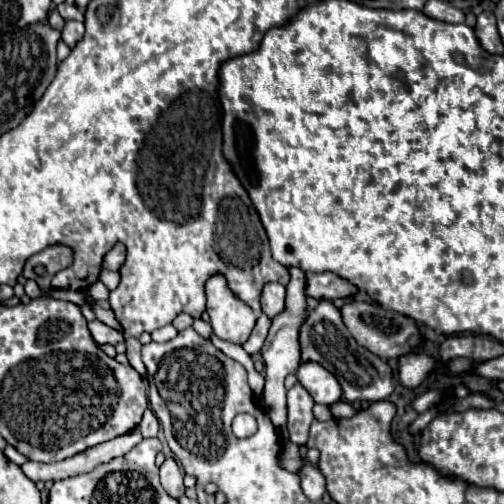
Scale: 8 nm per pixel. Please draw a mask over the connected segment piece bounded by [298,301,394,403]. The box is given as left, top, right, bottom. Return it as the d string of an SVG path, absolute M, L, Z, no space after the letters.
M320 301L312 311L308 311L304 323L300 325L298 333L300 341L300 363L314 361L328 369L340 383L344 391L344 399L354 403L354 401L380 401L386 399L394 391L392 383L392 369L386 361L364 349L350 337L340 309L332 301Z

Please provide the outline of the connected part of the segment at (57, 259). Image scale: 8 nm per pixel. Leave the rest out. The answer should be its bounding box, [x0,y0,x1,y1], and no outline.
[22,245,72,289]

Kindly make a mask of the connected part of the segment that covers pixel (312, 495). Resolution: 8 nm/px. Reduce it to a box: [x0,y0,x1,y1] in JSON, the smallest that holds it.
[300,463,326,503]

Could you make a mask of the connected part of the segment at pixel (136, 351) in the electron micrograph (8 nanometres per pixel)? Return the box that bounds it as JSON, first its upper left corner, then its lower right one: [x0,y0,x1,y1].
[124,337,146,377]

